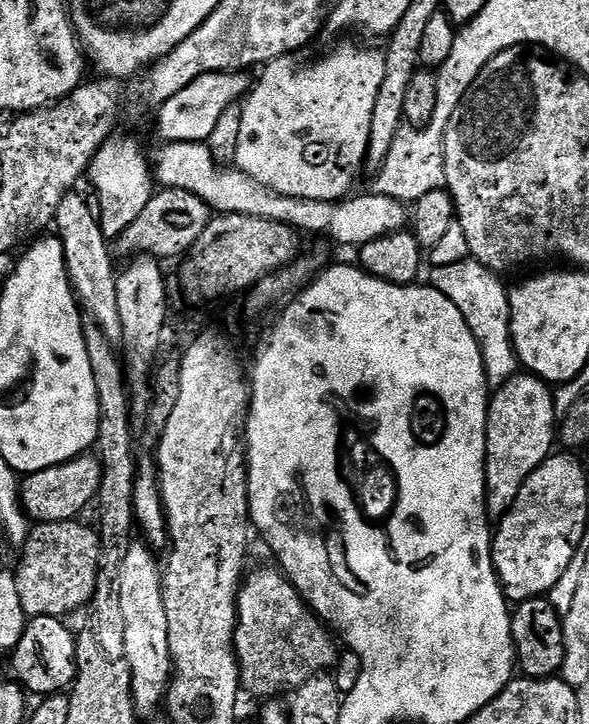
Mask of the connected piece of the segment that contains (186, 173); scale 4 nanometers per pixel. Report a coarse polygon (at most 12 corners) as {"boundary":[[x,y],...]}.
{"boundary":[[207,143],[153,157],[163,187],[221,215],[282,221],[361,248],[403,231],[405,203],[374,192],[335,201],[278,195],[217,166]]}

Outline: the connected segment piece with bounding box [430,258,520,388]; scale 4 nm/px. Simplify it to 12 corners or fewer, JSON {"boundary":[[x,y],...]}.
{"boundary":[[471,258],[432,272],[466,318],[491,387],[520,368],[507,287]]}

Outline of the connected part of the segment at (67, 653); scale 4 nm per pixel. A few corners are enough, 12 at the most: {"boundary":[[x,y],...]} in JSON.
{"boundary":[[58,616],[29,619],[11,675],[40,698],[76,679],[76,636]]}

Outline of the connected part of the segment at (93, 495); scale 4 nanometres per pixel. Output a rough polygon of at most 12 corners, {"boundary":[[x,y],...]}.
{"boundary":[[99,455],[27,473],[18,504],[36,524],[93,507]]}

